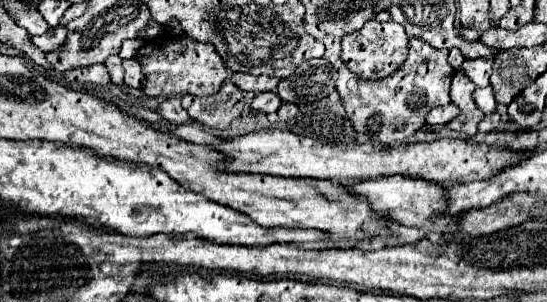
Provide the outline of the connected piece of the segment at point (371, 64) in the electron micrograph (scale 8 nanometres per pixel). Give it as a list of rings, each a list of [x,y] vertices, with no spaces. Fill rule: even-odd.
[[[368,21],[360,31],[350,33],[342,41],[342,53],[340,59],[344,65],[350,67],[352,73],[356,73],[358,79],[364,81],[376,81],[382,77],[390,77],[402,63],[406,61],[408,53],[408,37],[402,25],[388,21],[388,23],[378,23],[378,21]]]

